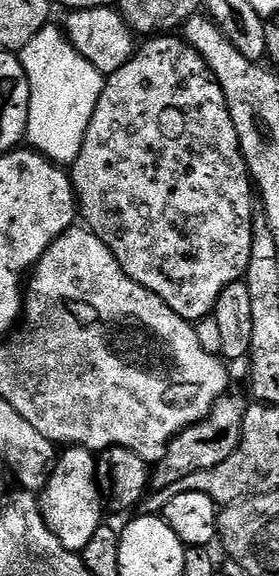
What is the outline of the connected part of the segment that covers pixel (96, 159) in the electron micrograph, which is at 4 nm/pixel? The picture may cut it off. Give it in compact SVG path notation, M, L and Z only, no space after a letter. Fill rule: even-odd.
M154 36L135 49L134 55L128 60L128 64L124 64L124 68L120 68L120 72L109 75L105 79L102 87L102 95L96 104L96 112L92 116L92 120L88 124L88 132L84 136L84 144L80 148L80 156L76 156L76 160L72 164L72 181L74 184L74 196L78 199L78 208L80 218L93 234L100 240L104 240L104 244L108 244L108 248L112 252L112 256L116 256L116 260L120 264L120 268L132 280L136 280L136 284L140 284L144 288L148 288L154 294L160 296L160 300L164 300L164 304L168 304L168 308L172 308L172 312L176 312L183 320L191 324L199 322L201 318L209 318L214 313L214 305L220 296L220 292L224 292L224 288L228 288L228 284L243 281L246 277L246 269L248 268L248 256L252 256L252 228L254 227L254 216L256 213L256 202L250 199L250 190L252 194L252 179L250 171L246 169L246 161L242 155L242 149L238 143L238 133L232 124L232 116L228 112L228 104L224 100L224 92L220 88L220 84L214 79L214 73L206 67L206 62L198 55L198 53L178 36Z

